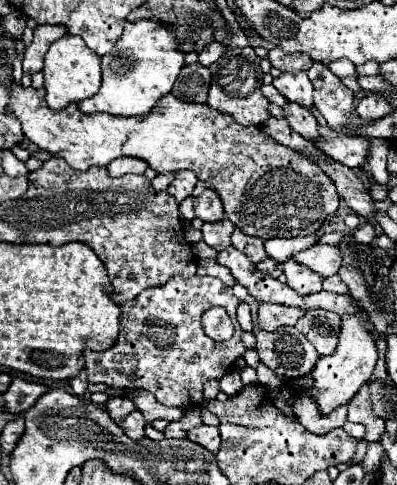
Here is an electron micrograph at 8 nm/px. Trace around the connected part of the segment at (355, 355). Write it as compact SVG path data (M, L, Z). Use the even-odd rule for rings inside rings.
M358 307L358 311L354 315L342 317L340 341L338 341L334 355L320 357L314 371L312 371L312 379L314 379L312 399L318 405L318 411L322 411L326 415L336 407L346 405L356 395L356 391L366 381L370 381L376 361L378 361L378 351L376 351L376 341L370 333L370 321L368 321L366 311ZM362 319L366 319L366 323L362 323Z

